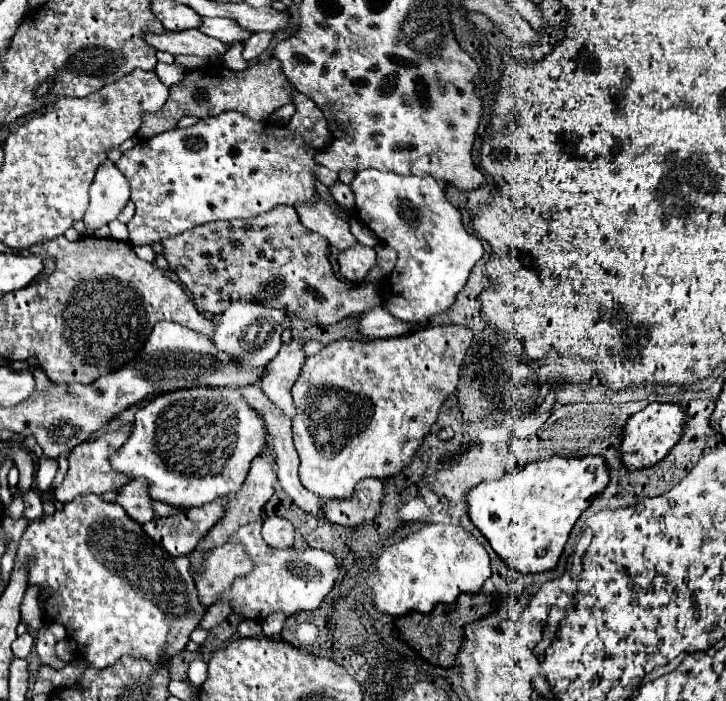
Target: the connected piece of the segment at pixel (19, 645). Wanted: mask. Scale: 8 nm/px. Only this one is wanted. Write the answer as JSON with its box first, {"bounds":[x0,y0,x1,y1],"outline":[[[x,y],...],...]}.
{"bounds":[12,632,34,658],"outline":[[[28,632],[22,634],[22,636],[18,636],[18,638],[14,640],[14,644],[12,644],[14,656],[16,656],[16,658],[26,658],[26,656],[30,654],[30,650],[32,650],[32,644],[34,644],[34,640],[32,640],[32,636],[30,636]]]}

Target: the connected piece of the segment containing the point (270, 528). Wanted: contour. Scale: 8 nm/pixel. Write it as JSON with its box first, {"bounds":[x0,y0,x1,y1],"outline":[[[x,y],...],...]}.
{"bounds":[262,516,294,548],"outline":[[[278,516],[266,518],[262,526],[262,538],[268,546],[274,548],[290,548],[294,544],[294,526]]]}

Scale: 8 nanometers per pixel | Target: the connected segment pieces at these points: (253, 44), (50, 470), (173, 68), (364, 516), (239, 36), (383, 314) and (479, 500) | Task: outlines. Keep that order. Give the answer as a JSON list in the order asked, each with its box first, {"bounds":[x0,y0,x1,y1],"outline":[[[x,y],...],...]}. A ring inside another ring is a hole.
[{"bounds":[244,32,274,60],"outline":[[[256,32],[256,34],[252,34],[252,36],[248,38],[248,42],[246,42],[244,58],[246,58],[246,60],[254,60],[254,58],[258,58],[258,56],[270,46],[272,38],[274,38],[272,32]]]},{"bounds":[36,458,58,490],"outline":[[[40,458],[40,466],[38,466],[38,472],[36,472],[36,486],[40,486],[40,490],[50,490],[52,488],[56,468],[58,468],[56,460]],[[38,480],[40,480],[40,484],[38,484]]]},{"bounds":[154,64,188,86],"outline":[[[156,64],[154,72],[158,74],[158,78],[168,86],[178,86],[178,82],[182,82],[182,78],[186,76],[188,68],[184,68],[182,64]]]},{"bounds":[324,478,384,526],"outline":[[[366,478],[356,486],[350,500],[326,502],[324,514],[328,522],[340,526],[360,526],[372,522],[380,514],[380,504],[384,498],[384,484],[376,478]]]},{"bounds":[200,18,250,44],"outline":[[[202,18],[200,30],[226,44],[246,42],[246,38],[250,36],[248,30],[242,30],[242,26],[238,26],[238,22],[234,22],[230,18]]]},{"bounds":[360,306,416,338],"outline":[[[376,306],[370,312],[360,316],[360,332],[368,338],[392,338],[404,336],[412,332],[416,326],[406,326],[406,322],[398,322],[386,308]]]},{"bounds":[468,456,608,574],"outline":[[[554,456],[472,488],[468,492],[468,514],[474,526],[488,538],[494,552],[510,568],[516,568],[520,574],[546,572],[558,566],[558,558],[564,552],[564,544],[576,520],[608,482],[608,466],[602,456]]]}]

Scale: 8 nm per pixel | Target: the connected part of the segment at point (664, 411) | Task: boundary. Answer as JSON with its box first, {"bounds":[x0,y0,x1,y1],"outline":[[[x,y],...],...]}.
{"bounds":[620,402,686,470],"outline":[[[652,402],[642,412],[630,416],[630,420],[624,428],[624,440],[620,446],[626,468],[642,470],[642,468],[650,468],[650,466],[658,464],[678,444],[678,440],[684,434],[684,426],[686,426],[686,412],[678,404]]]}

